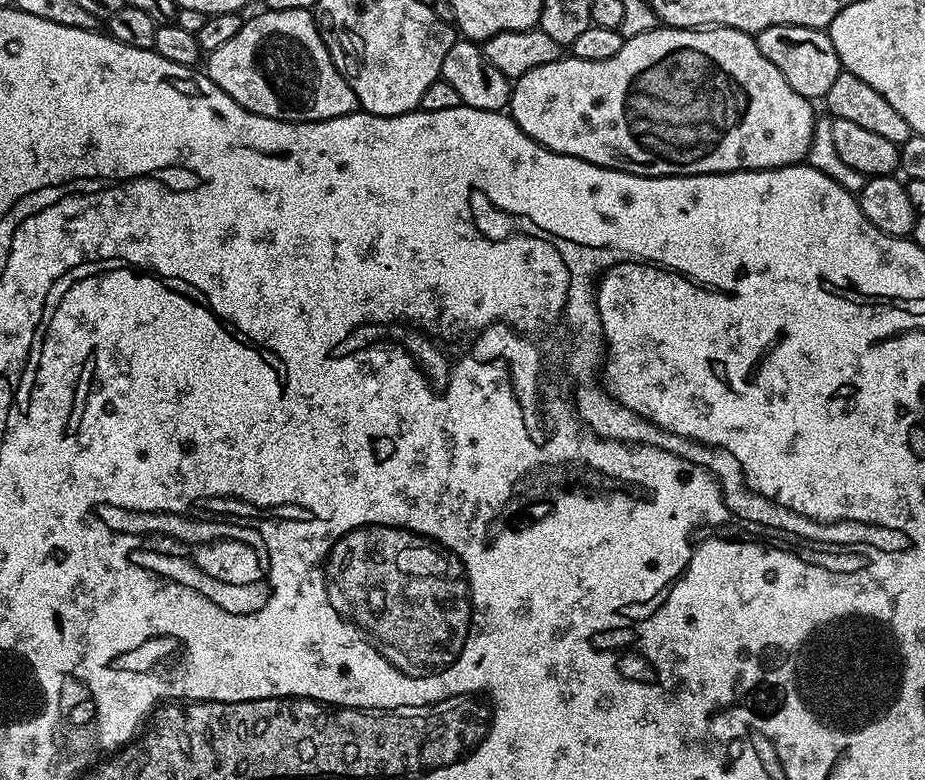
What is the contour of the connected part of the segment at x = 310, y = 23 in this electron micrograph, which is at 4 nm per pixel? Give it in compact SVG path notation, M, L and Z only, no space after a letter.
M260 10L257 16L249 20L247 17L241 23L238 34L234 34L230 42L222 42L218 50L207 53L206 64L207 60L206 75L226 94L230 94L234 102L259 116L293 122L329 120L355 112L358 108L354 90L350 90L346 78L342 78L334 66L316 29L315 15L309 10Z

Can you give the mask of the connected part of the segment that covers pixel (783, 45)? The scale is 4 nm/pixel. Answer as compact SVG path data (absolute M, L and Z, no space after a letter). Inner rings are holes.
M779 24L755 33L755 38L758 50L762 50L762 54L770 58L770 62L774 62L774 66L778 66L782 78L786 78L786 82L790 82L790 86L794 86L798 94L808 97L813 102L824 97L826 90L830 90L834 78L838 78L842 71L840 59L834 50L834 42L829 38L827 31L793 24Z

